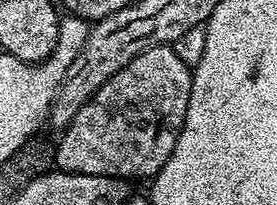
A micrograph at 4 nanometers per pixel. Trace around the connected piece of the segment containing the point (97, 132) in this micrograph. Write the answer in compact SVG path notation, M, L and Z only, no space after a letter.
M157 44L144 50L124 70L112 74L100 90L72 118L72 122L61 133L58 148L53 149L55 165L63 172L72 174L92 174L93 176L146 176L153 178L168 162L176 146L176 138L184 126L188 110L188 98L192 90L190 77L192 69L180 58L176 58L173 47L168 44Z

